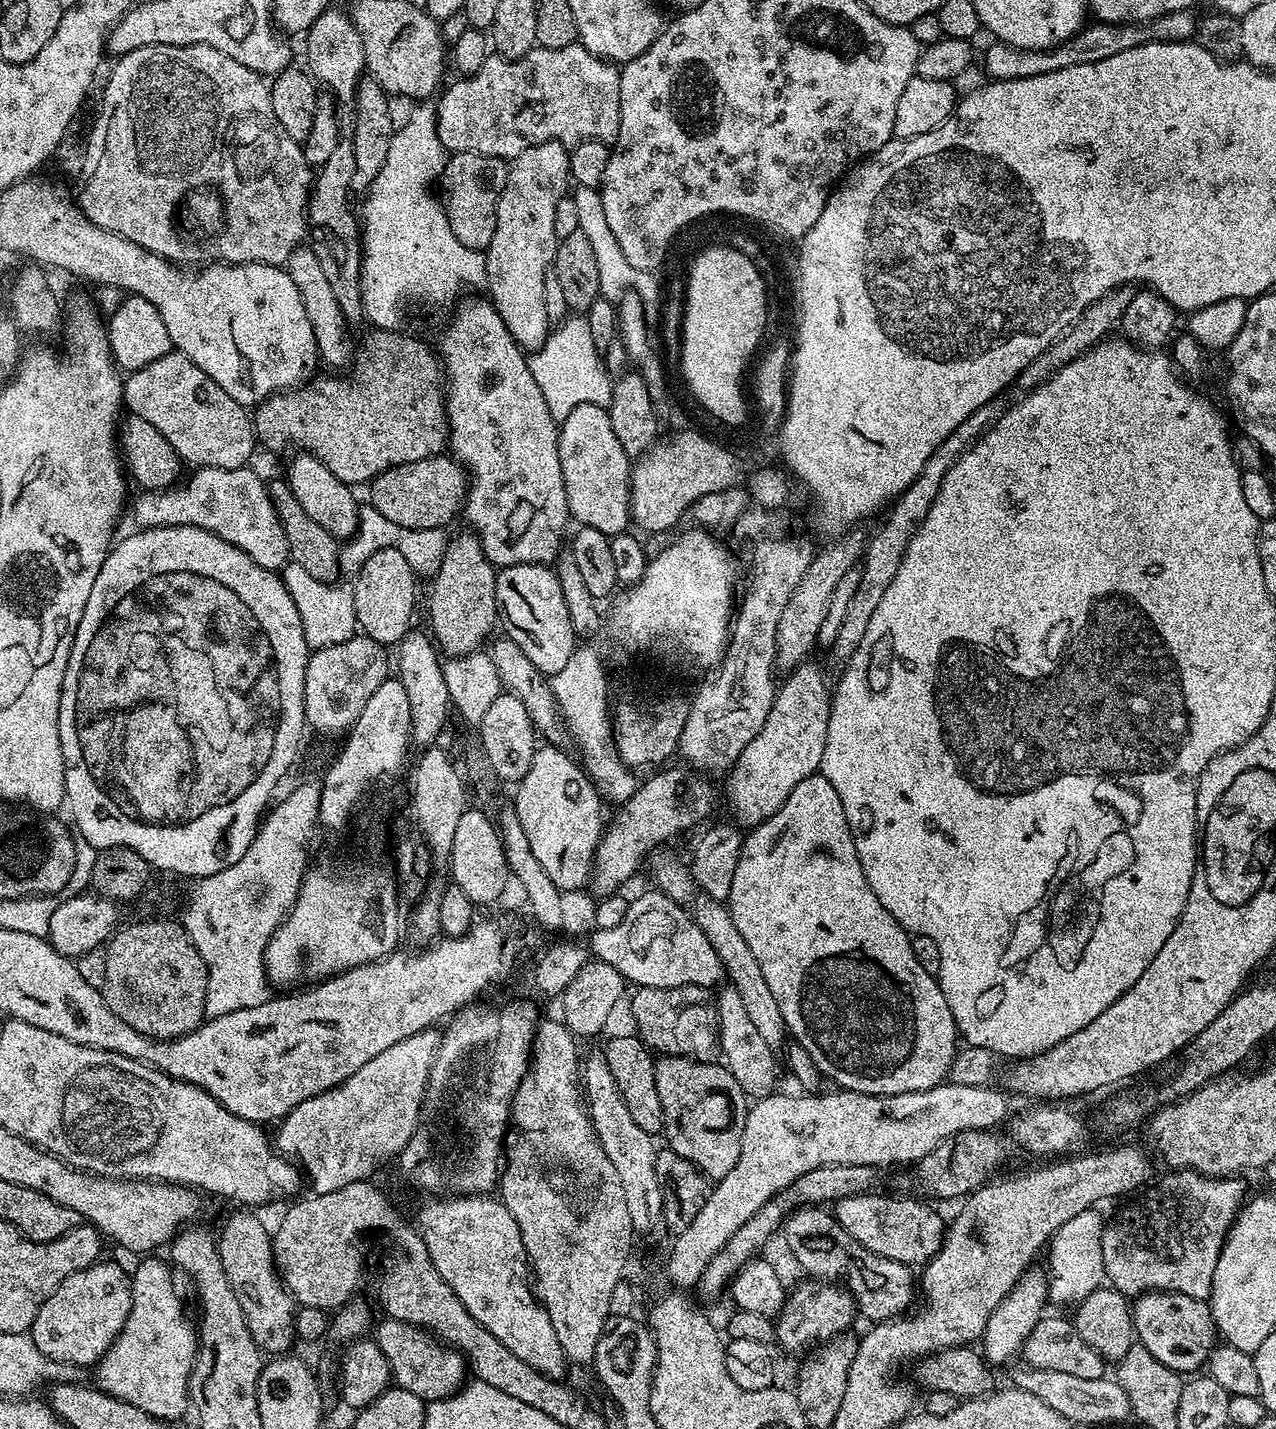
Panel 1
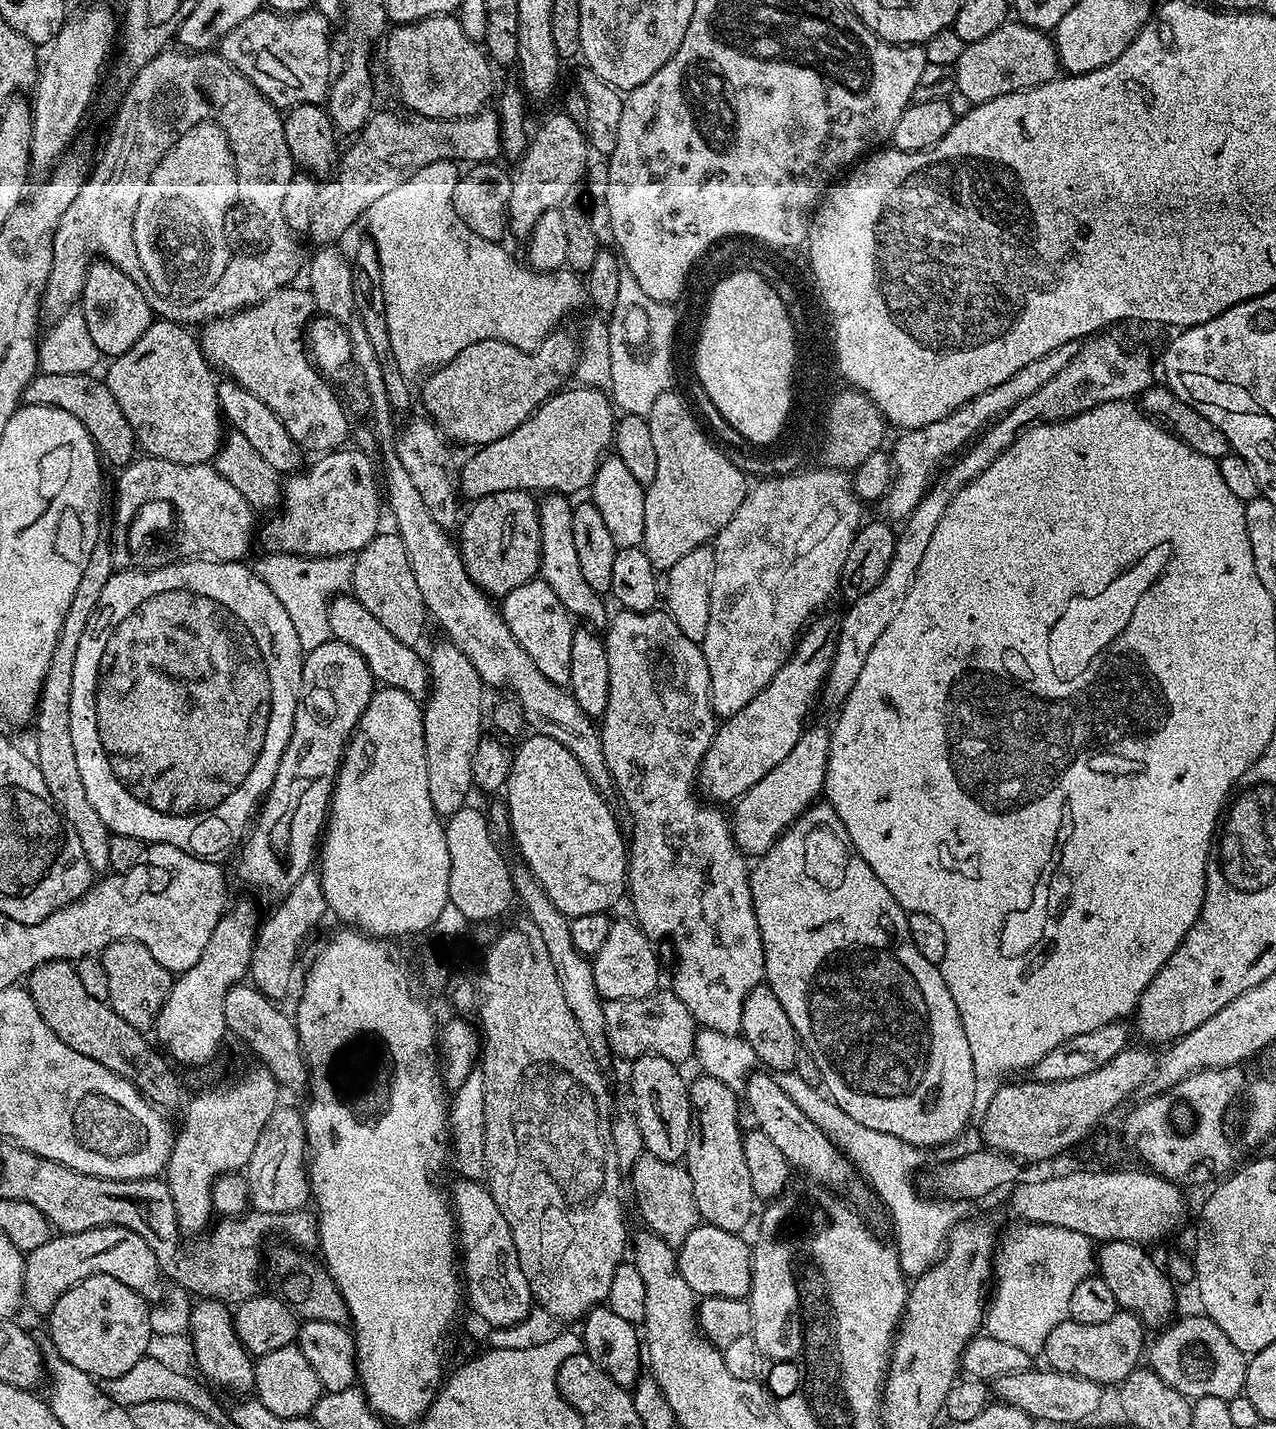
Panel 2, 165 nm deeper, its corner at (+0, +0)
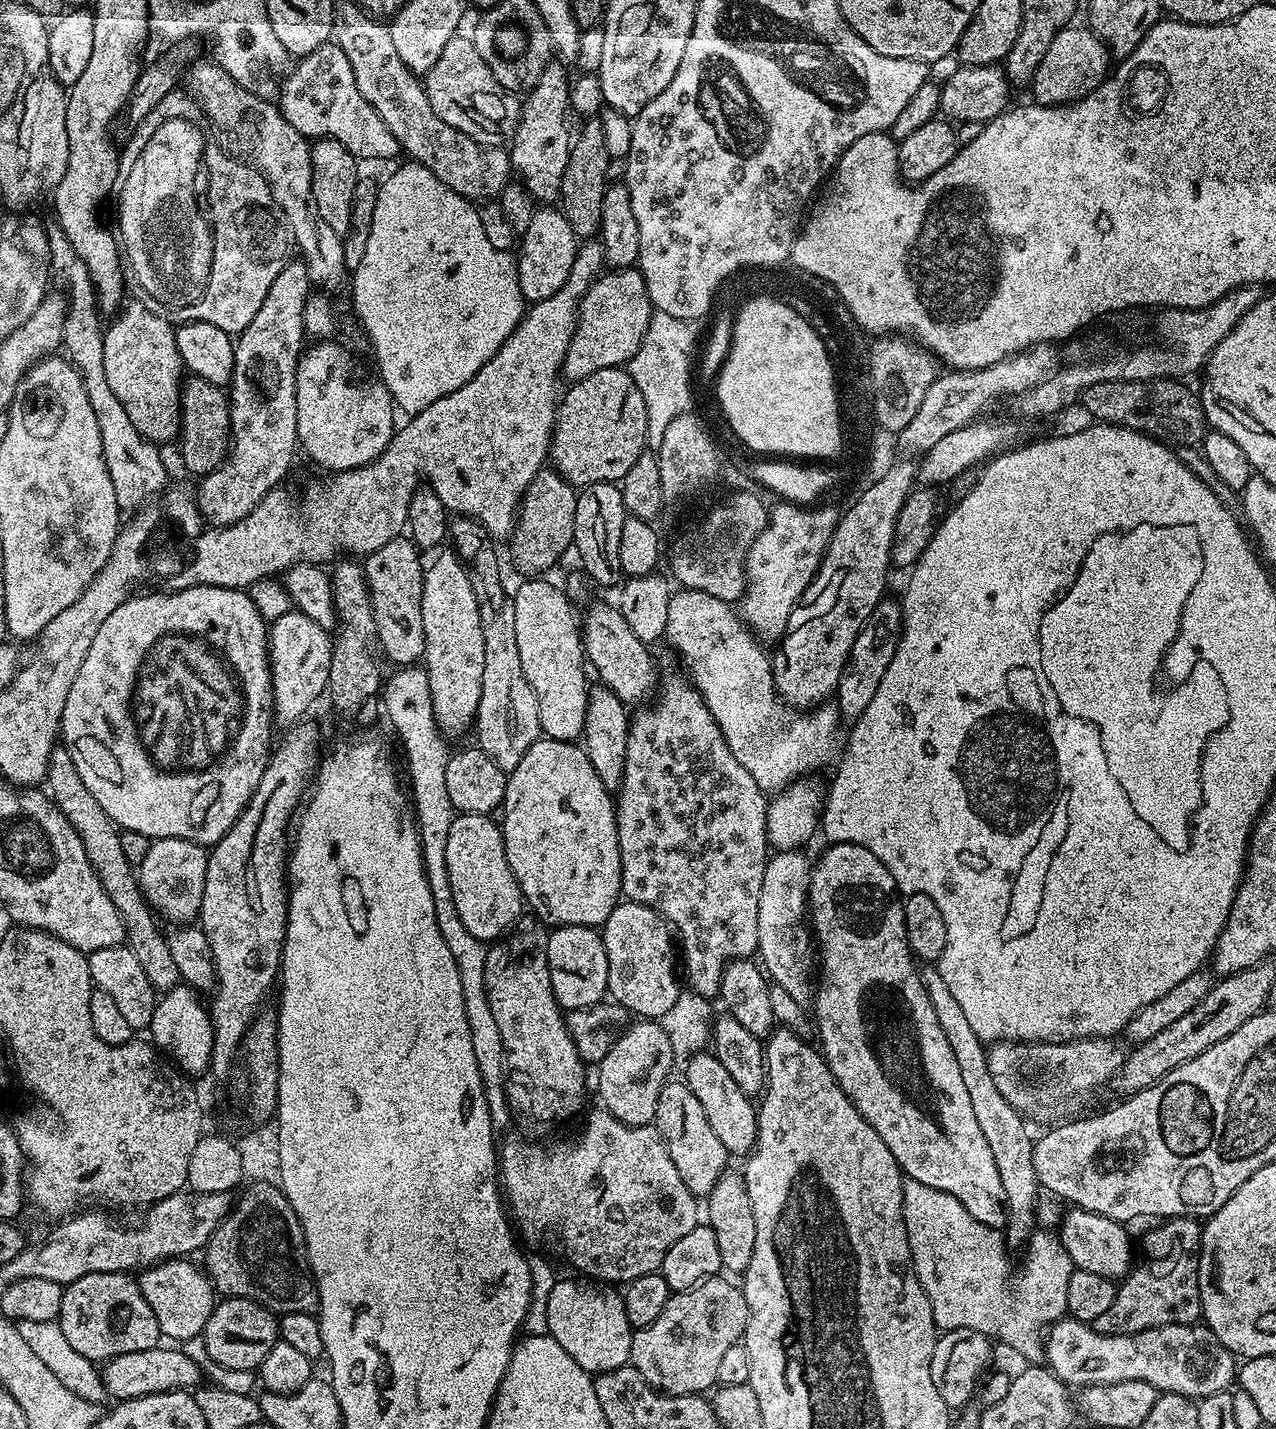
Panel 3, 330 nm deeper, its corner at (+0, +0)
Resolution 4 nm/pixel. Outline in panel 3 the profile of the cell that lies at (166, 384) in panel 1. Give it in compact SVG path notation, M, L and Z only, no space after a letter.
M139 302L125 303L120 311L115 313L116 320L111 325L110 323L104 330L104 341L102 342L102 366L106 369L106 382L110 385L110 390L114 390L114 395L118 397L118 402L122 402L122 406L126 409L126 414L130 417L130 422L134 422L138 432L142 434L147 440L152 441L157 446L164 446L167 440L175 441L180 435L180 390L182 381L186 376L186 369L182 358L178 354L178 342L176 341L176 328L174 324L166 317L160 317L154 313L153 310L148 310L146 306Z

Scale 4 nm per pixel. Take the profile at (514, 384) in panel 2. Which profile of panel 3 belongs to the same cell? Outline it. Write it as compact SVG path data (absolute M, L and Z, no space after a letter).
M639 267L608 270L593 280L576 311L576 329L566 350L563 379L575 382L594 374L594 370L627 365L638 346L642 346L642 338L646 338L646 326L650 326L653 311Z

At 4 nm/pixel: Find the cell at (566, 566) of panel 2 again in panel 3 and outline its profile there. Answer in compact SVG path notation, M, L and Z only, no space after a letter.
M608 604L590 605L588 613L585 616L583 613L582 616L582 643L591 671L593 668L600 675L599 683L611 690L623 704L636 706L653 695L658 676L656 680L656 664L648 653L651 652L649 645L642 643L635 636L634 630L630 630L630 625L626 618L622 618L619 607L612 605L611 608Z

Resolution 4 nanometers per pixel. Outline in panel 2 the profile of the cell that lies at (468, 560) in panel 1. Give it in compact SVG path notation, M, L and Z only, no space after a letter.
M502 490L498 494L486 494L479 500L471 501L470 507L463 515L459 527L458 547L464 560L466 574L481 591L492 598L502 598L510 594L519 584L537 579L540 571L540 510L538 500L532 492Z

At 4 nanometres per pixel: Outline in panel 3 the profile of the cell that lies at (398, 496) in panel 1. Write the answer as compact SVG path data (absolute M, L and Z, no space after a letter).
M627 367L594 370L586 378L575 381L563 393L556 410L556 427L552 429L550 464L577 489L588 484L616 484L623 481L630 466L646 450L648 407L642 390L634 386Z

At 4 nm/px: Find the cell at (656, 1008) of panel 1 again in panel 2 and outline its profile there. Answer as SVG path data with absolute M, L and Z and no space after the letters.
M657 990L646 998L637 1000L604 1000L604 1017L608 1046L613 1057L621 1056L625 1062L631 1062L639 1056L657 1056L666 1058L677 1066L683 1065L683 1060L693 1059L698 1039L696 1018L690 1014L690 1010L686 1010L686 1005L671 990Z

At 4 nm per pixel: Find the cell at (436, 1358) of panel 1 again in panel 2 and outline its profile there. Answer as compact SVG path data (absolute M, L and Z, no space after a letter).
M284 1246L288 1248L269 1247L266 1252L266 1284L273 1293L279 1296L301 1321L313 1320L314 1322L334 1322L335 1324L347 1325L349 1323L348 1307L346 1302L340 1297L338 1286L332 1281L332 1275L323 1263L311 1260L311 1255L305 1254L295 1246Z

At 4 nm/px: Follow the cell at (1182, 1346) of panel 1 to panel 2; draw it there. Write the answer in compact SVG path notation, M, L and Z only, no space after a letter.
M1106 1240L1099 1245L1094 1264L1106 1286L1110 1286L1117 1305L1123 1311L1132 1312L1149 1329L1160 1330L1173 1319L1177 1289L1167 1271L1161 1265L1159 1268L1148 1252L1151 1251L1147 1247L1132 1244L1129 1240Z

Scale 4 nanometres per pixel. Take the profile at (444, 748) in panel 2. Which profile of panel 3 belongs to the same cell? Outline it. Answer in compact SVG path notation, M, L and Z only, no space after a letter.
M440 550L435 553L436 556L432 560L432 565L429 563L424 569L424 581L422 582L422 630L426 634L426 646L422 657L422 667L428 674L430 682L430 698L434 706L434 714L436 715L436 725L440 727L440 731L445 737L453 738L452 736L460 736L464 731L473 727L476 719L476 711L478 710L478 702L482 698L482 666L486 662L486 653L484 644L482 643L482 621L478 618L478 598L474 598L474 586L470 586L470 578L466 574L464 564L456 557L455 551Z

